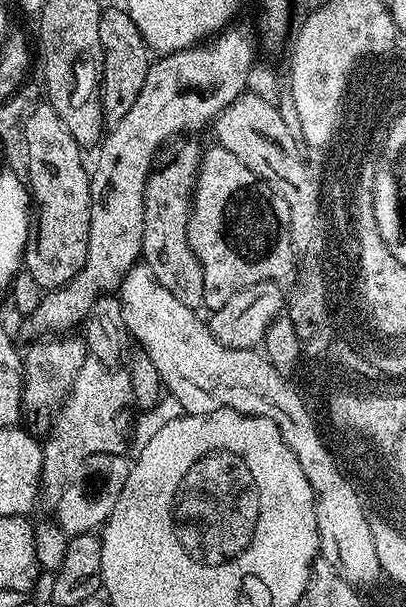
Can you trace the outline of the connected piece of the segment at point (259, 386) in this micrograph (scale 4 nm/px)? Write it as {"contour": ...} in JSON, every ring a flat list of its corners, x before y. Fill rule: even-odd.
{"contour":[[147,265,132,267,127,277,119,288,119,298,122,305,123,320,126,321,126,329,134,340,137,339,140,350,155,361,155,369,159,369,159,377,164,390,174,395,185,413,190,415,210,415,226,407,232,411,238,411,244,415,258,415,275,421,283,441,295,453,299,465,303,465,303,473,307,473,307,481,311,485,317,501,317,532,320,535,321,545,319,548,320,558,332,565,348,583,358,589,369,587,373,582,382,578,379,565,379,553,375,553,375,537,373,536,373,523,368,519,366,510,358,507,356,495,350,490,349,484,341,479,338,474,340,467,333,467,336,461,334,452,322,447,320,440,321,431,313,420,311,412,305,408,301,395,289,384,286,376,280,375,260,350,248,347,228,347,218,341,210,331,208,322,197,316,198,312,192,307,183,305,175,293,167,293,163,285,151,273]]}

